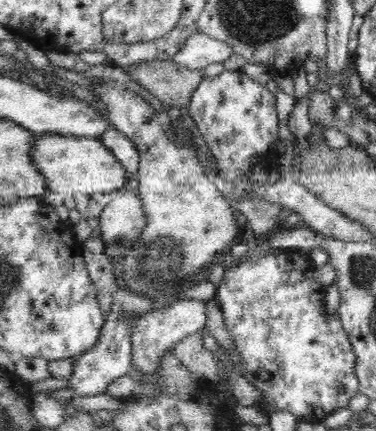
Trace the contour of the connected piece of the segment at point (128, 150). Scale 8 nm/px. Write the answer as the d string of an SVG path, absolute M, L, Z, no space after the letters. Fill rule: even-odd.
M112 125L107 127L97 139L101 140L103 146L109 148L111 154L121 162L127 177L135 179L135 171L139 165L139 152L137 152L135 144Z

